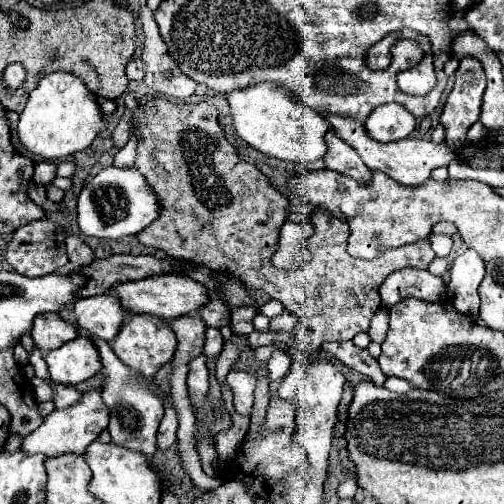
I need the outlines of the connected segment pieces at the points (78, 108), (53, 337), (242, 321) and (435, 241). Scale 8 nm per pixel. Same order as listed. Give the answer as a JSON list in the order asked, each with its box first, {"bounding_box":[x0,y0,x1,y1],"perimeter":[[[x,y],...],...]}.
[{"bounding_box":[18,72,104,162],"perimeter":[[[54,72],[42,78],[30,92],[28,104],[18,120],[18,138],[30,154],[54,162],[88,148],[96,134],[104,128],[102,112],[82,80],[68,72]]]},{"bounding_box":[32,312,78,352],"perimeter":[[[52,312],[38,314],[34,320],[34,326],[32,326],[32,340],[44,352],[50,352],[50,350],[62,346],[64,342],[74,340],[76,336],[78,336],[78,330]]]},{"bounding_box":[230,306,256,336],"perimeter":[[[240,306],[240,308],[232,308],[230,312],[232,312],[232,320],[230,320],[232,332],[238,336],[248,336],[254,330],[252,318],[254,318],[256,310],[250,306]]]},{"bounding_box":[430,234,452,256],"perimeter":[[[430,234],[430,244],[436,256],[448,256],[452,250],[452,238],[450,236],[440,236],[440,234]]]}]

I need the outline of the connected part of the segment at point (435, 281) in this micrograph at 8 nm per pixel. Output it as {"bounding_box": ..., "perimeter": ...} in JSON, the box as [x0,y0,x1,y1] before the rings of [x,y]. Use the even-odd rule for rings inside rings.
{"bounding_box":[380,270,444,310],"perimeter":[[[396,270],[380,286],[380,298],[386,310],[406,298],[440,302],[444,300],[444,282],[428,270]]]}

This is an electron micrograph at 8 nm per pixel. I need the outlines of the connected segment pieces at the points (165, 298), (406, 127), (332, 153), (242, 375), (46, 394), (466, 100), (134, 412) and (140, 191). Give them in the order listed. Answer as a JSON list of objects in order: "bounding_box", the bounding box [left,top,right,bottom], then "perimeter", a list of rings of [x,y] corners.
[{"bounding_box":[110,274,208,320],"perimeter":[[[158,274],[158,276],[148,276],[136,282],[124,282],[124,286],[116,286],[116,290],[110,290],[116,294],[120,304],[124,304],[124,310],[128,312],[140,312],[140,314],[150,314],[162,320],[174,320],[176,316],[184,316],[192,310],[198,310],[208,302],[206,290],[200,282],[182,276],[182,274]]]},{"bounding_box":[364,104,416,142],"perimeter":[[[384,104],[372,110],[364,128],[370,138],[376,138],[376,142],[394,142],[416,130],[416,118],[400,104]]]},{"bounding_box":[324,130,372,184],"perimeter":[[[332,130],[326,132],[326,146],[328,146],[326,156],[324,156],[326,168],[346,174],[346,176],[358,180],[360,184],[370,180],[372,174],[370,174],[368,166],[364,166],[364,162],[358,158],[356,150],[352,146],[348,146],[348,142],[338,138],[336,132],[332,132]]]},{"bounding_box":[226,370,256,416],"perimeter":[[[230,370],[226,376],[228,386],[232,388],[234,394],[234,410],[242,416],[248,416],[252,410],[254,402],[254,388],[256,388],[256,378],[246,374],[246,372],[236,372]]]},{"bounding_box":[32,378,54,402],"perimeter":[[[32,378],[32,386],[34,386],[34,394],[36,394],[36,400],[38,400],[38,402],[48,402],[48,400],[54,398],[52,384],[50,384],[48,380]]]},{"bounding_box":[440,56,486,150],"perimeter":[[[472,56],[460,60],[454,76],[456,82],[444,104],[440,122],[446,126],[446,144],[452,150],[458,150],[466,144],[468,128],[478,120],[486,76],[480,62]]]},{"bounding_box":[92,338,164,456],"perimeter":[[[92,338],[92,342],[96,344],[96,350],[100,354],[100,362],[102,362],[102,400],[110,410],[110,424],[108,424],[108,432],[112,436],[112,442],[116,442],[118,446],[126,446],[130,450],[142,452],[146,456],[152,456],[156,452],[156,430],[158,424],[164,416],[164,408],[162,408],[162,400],[144,384],[138,380],[138,374],[134,374],[132,370],[128,370],[128,366],[124,366],[116,354],[112,352],[112,348],[108,346],[108,342],[100,340],[100,338]]]},{"bounding_box":[78,166,160,240],"perimeter":[[[108,166],[98,172],[78,196],[78,226],[86,236],[118,240],[144,230],[160,214],[160,204],[136,168]]]}]

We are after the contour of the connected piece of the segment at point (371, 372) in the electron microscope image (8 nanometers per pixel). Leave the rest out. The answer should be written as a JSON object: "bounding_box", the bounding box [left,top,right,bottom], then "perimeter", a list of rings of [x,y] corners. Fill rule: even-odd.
{"bounding_box":[322,340,386,386],"perimeter":[[[350,340],[348,342],[328,342],[328,344],[322,344],[322,348],[330,350],[334,354],[334,358],[338,358],[344,366],[348,366],[348,368],[364,374],[366,378],[370,378],[370,382],[374,386],[384,386],[386,376],[380,370],[378,362],[368,354],[368,350],[354,346]]]}

